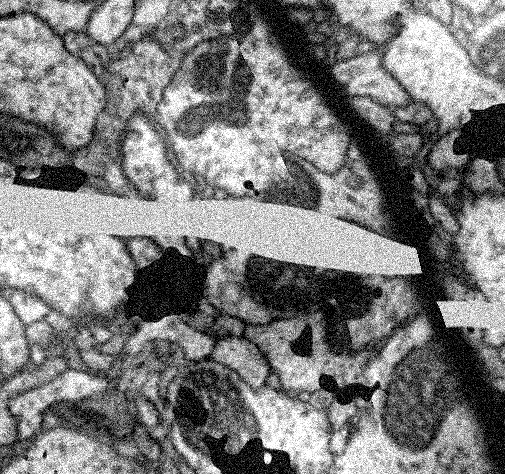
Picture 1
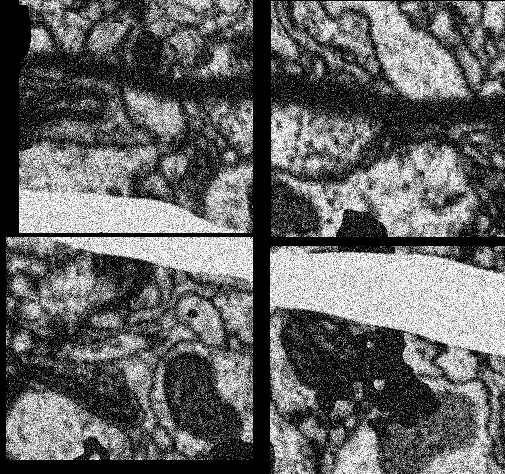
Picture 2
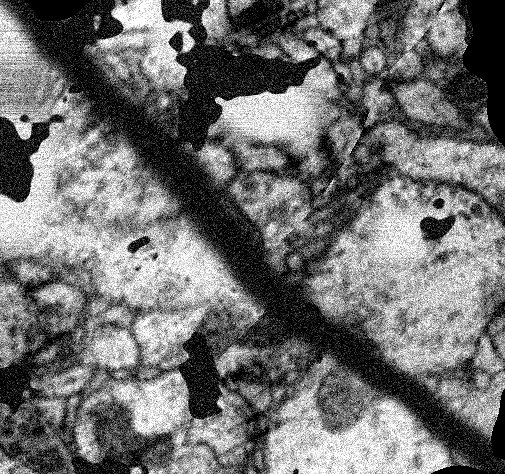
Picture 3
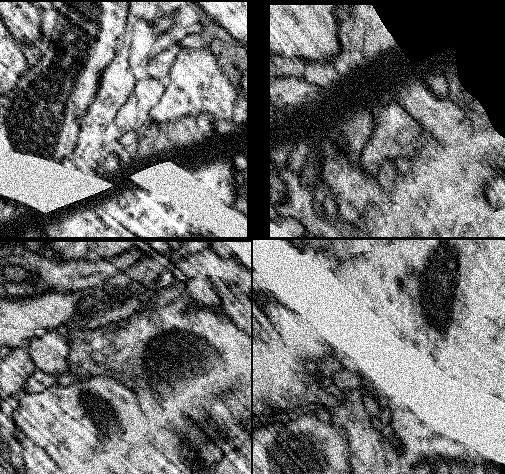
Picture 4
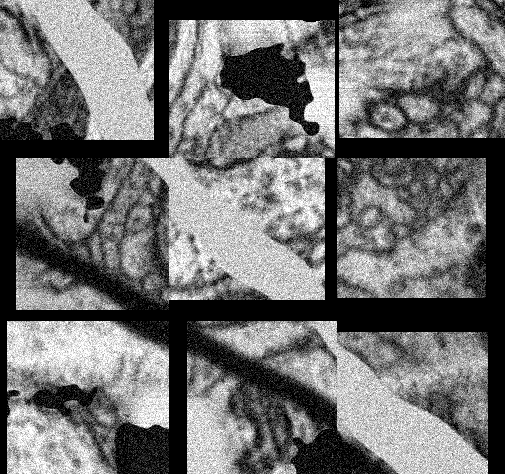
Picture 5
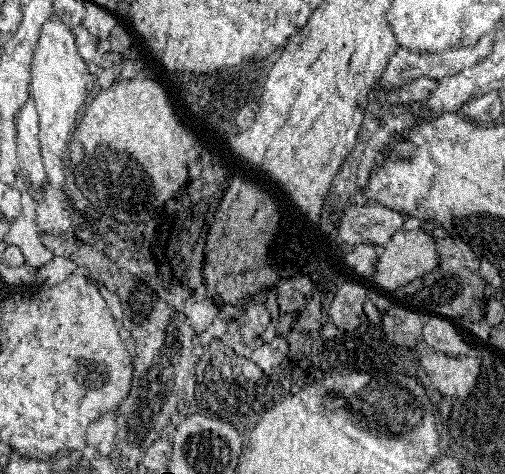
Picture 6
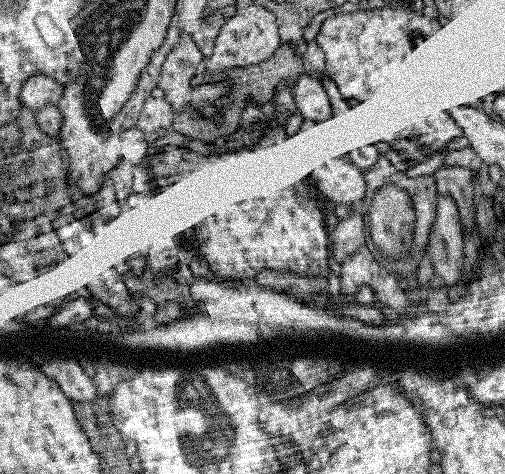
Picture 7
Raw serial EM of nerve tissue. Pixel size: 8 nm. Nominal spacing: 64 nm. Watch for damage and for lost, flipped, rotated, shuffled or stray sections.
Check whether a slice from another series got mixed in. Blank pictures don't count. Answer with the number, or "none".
6

